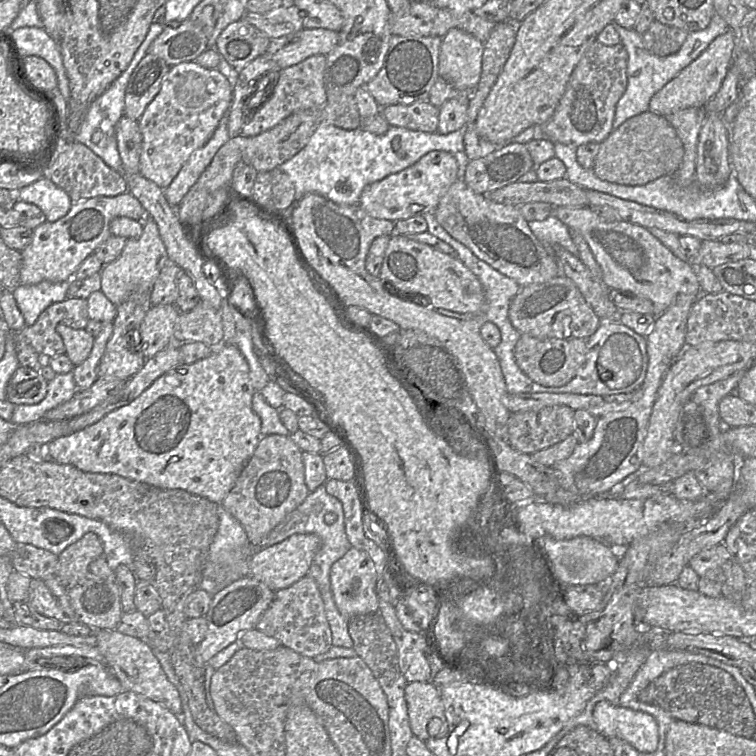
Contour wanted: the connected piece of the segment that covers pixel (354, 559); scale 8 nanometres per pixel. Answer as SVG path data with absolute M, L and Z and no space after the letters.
M352 547L337 560L331 566L330 585L335 605L342 615L352 618L379 611L379 598L376 592L377 575L374 563L366 552Z

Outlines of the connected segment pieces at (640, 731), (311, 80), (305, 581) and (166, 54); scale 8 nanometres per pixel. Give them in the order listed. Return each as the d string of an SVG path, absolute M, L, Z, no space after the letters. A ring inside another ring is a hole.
M599 701L592 716L593 729L609 741L623 740L643 753L653 752L657 747L657 723L647 713Z
M314 55L294 66L282 69L274 91L271 90L270 94L267 93L267 86L265 86L263 97L250 108L252 113L243 125L240 135L256 136L275 127L294 112L325 105L327 102L327 93L324 86L325 67L326 56Z
M305 575L290 587L274 592L273 601L255 628L303 656L314 658L327 652L333 646L332 634L324 602L315 580Z
M188 18L176 28L167 25L147 53L162 58L172 67L194 61L208 48L209 43L202 29Z

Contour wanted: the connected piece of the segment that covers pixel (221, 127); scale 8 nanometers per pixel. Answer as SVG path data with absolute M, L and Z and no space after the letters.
M228 111L220 120L212 137L193 151L169 186L163 188L164 196L172 207L177 207L202 172L211 163L216 152L230 139Z

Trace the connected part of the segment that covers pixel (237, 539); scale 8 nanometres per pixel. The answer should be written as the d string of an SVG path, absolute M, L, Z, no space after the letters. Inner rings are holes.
M222 504L219 505L219 526L210 544L202 571L202 581L199 586L200 589L206 590L212 596L234 581L249 575L249 562L257 549L250 543L240 522L233 515L228 513Z

